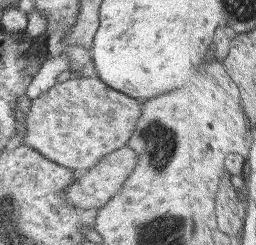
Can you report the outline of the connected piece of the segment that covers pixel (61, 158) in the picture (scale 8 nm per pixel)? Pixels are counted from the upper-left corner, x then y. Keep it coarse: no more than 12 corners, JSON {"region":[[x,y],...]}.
{"region":[[98,77],[32,99],[24,145],[72,169],[123,147],[141,117]]}

